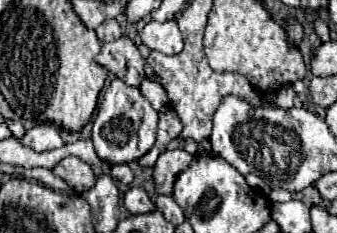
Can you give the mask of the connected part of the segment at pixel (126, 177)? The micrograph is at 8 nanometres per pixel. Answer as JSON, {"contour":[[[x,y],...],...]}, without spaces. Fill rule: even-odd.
{"contour":[[[114,164],[114,166],[110,166],[110,174],[114,178],[118,178],[122,184],[130,184],[132,182],[132,170],[128,168],[128,164]]]}

